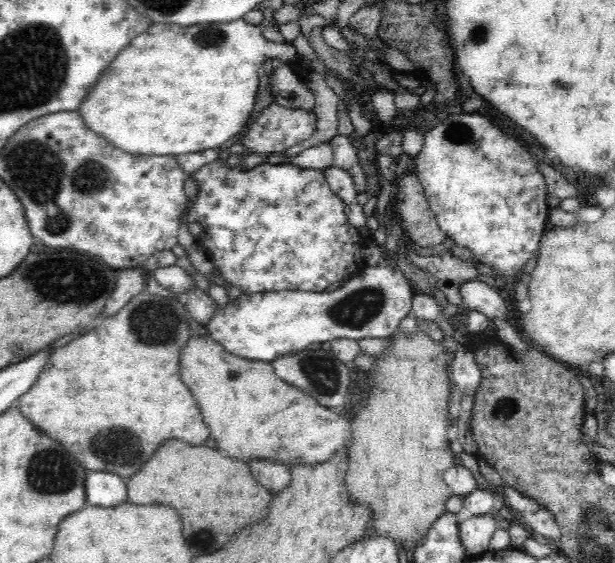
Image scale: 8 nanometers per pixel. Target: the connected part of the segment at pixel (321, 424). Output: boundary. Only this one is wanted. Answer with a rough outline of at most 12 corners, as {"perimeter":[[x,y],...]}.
{"perimeter":[[181,349],[218,449],[272,495],[352,445],[338,410],[230,354]]}

